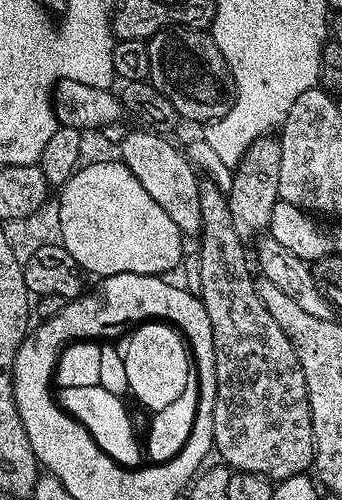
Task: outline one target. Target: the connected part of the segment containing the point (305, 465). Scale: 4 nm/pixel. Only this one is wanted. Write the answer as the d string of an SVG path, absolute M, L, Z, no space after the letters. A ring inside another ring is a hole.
M210 180L199 181L200 188L200 216L202 217L202 228L200 239L202 238L202 251L198 254L198 286L200 297L204 308L208 312L208 320L212 324L212 344L214 345L214 359L216 360L216 404L214 405L214 415L212 424L214 425L214 450L219 454L221 461L229 466L231 471L243 474L263 474L271 480L281 480L288 476L305 474L314 465L314 433L312 432L312 412L308 404L308 388L304 384L304 368L300 368L300 360L296 356L296 348L292 348L292 340L284 336L284 328L268 313L268 308L260 300L260 296L254 290L256 281L255 275L250 275L250 270L246 267L246 250L244 240L236 236L236 228L232 224L232 212L227 195L222 194L217 185Z

